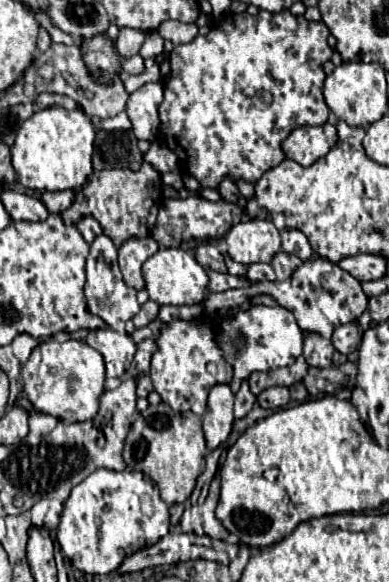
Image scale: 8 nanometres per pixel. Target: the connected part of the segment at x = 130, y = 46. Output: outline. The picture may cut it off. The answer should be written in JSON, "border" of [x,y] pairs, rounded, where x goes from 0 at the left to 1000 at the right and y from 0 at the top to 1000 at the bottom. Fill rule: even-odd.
{"border":[[[311,52],[306,65],[301,65],[301,89],[316,100],[347,96],[357,89],[368,69],[373,69],[373,58],[357,58],[357,52]]]}

